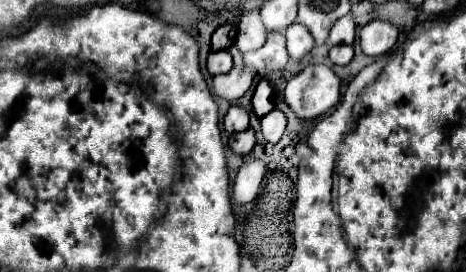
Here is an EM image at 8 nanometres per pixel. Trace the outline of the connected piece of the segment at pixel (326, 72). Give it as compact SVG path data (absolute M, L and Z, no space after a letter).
M309 65L289 79L285 103L301 119L317 119L339 103L341 79L329 65Z

